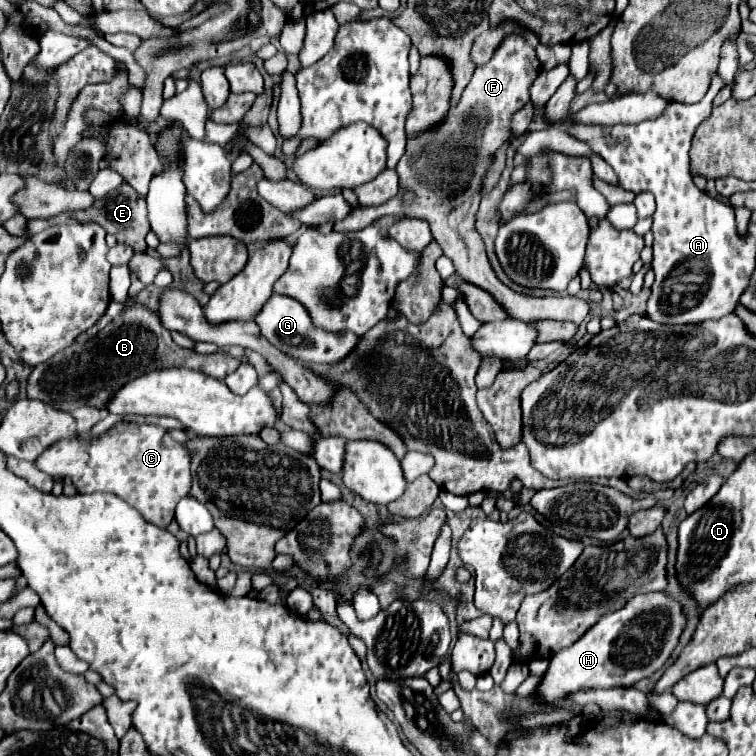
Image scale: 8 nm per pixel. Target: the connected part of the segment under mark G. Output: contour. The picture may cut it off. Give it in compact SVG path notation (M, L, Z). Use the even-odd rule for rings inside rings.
M272 294L270 300L264 304L260 314L254 318L254 322L260 326L260 332L282 352L300 358L304 362L316 362L316 364L332 364L342 360L354 346L356 346L356 334L350 330L340 330L340 334L332 334L326 330L320 330L312 326L312 316L300 302L288 296Z

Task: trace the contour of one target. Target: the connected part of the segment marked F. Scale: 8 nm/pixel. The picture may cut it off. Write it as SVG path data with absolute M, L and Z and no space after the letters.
M508 36L494 52L492 60L474 70L474 76L470 84L464 88L458 106L450 108L444 124L432 132L422 134L420 138L408 136L406 154L400 158L396 166L396 172L400 176L400 194L382 206L358 206L358 210L354 210L346 220L334 226L334 232L362 230L384 214L400 214L404 190L406 188L414 190L418 198L412 206L404 208L406 216L428 220L436 242L440 244L444 254L454 262L456 274L462 280L488 290L516 320L532 322L532 320L550 318L550 320L570 320L574 324L580 324L590 310L590 304L586 300L580 300L576 296L538 298L524 292L514 292L512 288L504 286L496 276L494 268L490 266L486 246L476 230L482 174L490 164L492 154L510 138L508 120L516 110L520 110L530 100L528 88L538 74L540 74L540 62L536 58L536 52L520 36Z

